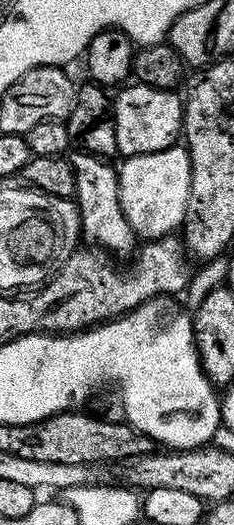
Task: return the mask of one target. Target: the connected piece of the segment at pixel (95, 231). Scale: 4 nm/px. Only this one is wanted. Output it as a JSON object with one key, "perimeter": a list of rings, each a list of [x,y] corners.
{"perimeter":[[[78,148],[72,149],[66,155],[66,159],[75,173],[73,201],[75,207],[79,209],[79,228],[82,237],[86,241],[88,238],[92,242],[88,242],[92,247],[102,248],[104,251],[112,250],[117,257],[130,259],[136,249],[137,236],[131,231],[129,222],[125,220],[125,212],[121,212],[118,169],[114,165],[111,167],[106,157],[86,154]]]}

